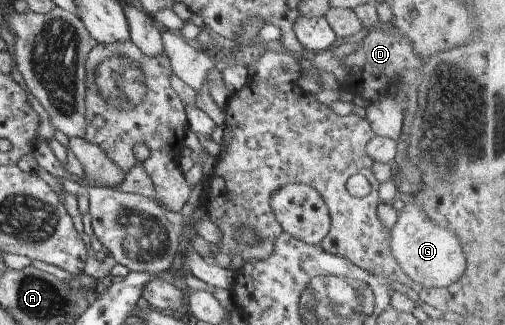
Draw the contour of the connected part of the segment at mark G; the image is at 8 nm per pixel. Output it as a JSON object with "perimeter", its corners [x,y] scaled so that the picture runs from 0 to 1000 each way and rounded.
{"perimeter":[[[812,612],[788,652],[772,720],[770,775],[776,800],[786,806],[796,837],[818,868],[828,868],[846,886],[881,886],[913,855],[921,828],[921,794],[909,732],[897,714],[869,702],[838,658],[826,622]]]}

